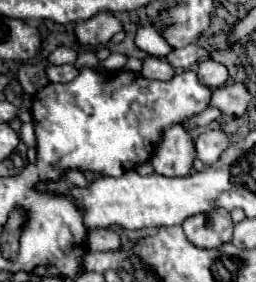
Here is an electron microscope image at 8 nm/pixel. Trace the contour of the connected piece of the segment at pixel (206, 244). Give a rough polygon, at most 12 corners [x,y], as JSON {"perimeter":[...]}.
{"perimeter":[[228,211],[188,217],[182,229],[192,245],[214,249],[232,241]]}

